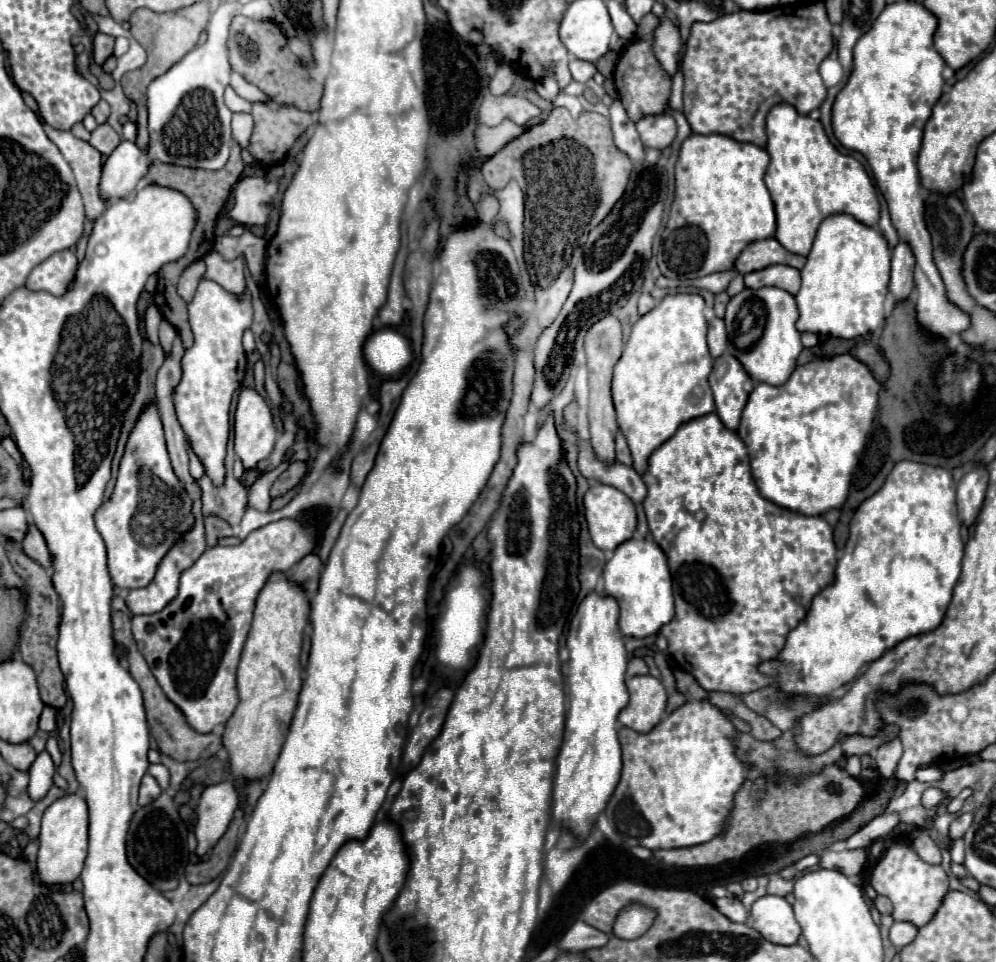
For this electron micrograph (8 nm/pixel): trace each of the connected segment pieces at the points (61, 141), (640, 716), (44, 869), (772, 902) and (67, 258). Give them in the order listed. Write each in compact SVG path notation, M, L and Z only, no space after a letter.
M20 91L22 93L22 99L24 99L24 103L38 115L38 119L40 119L40 123L44 125L44 131L46 131L46 135L48 135L48 139L60 149L60 153L64 155L64 159L68 161L68 165L72 167L72 171L74 171L74 177L76 177L76 183L78 183L78 189L80 189L80 195L82 195L82 199L84 199L84 207L86 207L86 219L90 219L90 221L96 221L102 213L104 213L104 209L106 209L106 201L100 197L100 193L98 193L98 185L100 185L100 175L102 175L102 155L100 155L100 151L98 149L94 149L88 141L82 141L82 139L78 139L78 137L74 137L70 131L62 131L62 129L54 129L54 127L50 127L44 119L42 119L42 115L38 113L38 103L34 101L34 97L30 95L30 93L26 93L26 91Z
M636 675L626 681L630 701L620 711L618 721L634 731L650 731L660 723L666 707L664 685L652 675Z
M70 793L56 799L42 817L42 831L38 835L40 851L36 861L38 879L48 885L72 883L80 877L88 853L88 805L80 793Z
M764 895L750 909L752 927L770 943L794 945L800 937L800 925L794 919L792 905L778 895Z
M64 249L60 253L54 253L44 263L36 265L26 281L26 287L30 291L48 291L56 297L64 295L70 287L70 283L76 277L78 259L70 249Z

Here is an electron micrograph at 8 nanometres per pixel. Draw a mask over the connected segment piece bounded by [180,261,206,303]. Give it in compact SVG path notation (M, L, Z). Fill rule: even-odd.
M196 261L196 263L192 263L192 267L188 267L188 271L184 271L184 275L180 277L180 295L182 295L182 299L184 299L186 303L192 301L194 291L196 291L196 287L198 287L198 281L202 279L204 271L206 271L206 265L204 265L202 261Z

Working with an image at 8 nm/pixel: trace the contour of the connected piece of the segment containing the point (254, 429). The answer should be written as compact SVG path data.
M242 387L238 395L234 437L234 451L246 469L254 469L274 449L276 427L270 407L252 387Z

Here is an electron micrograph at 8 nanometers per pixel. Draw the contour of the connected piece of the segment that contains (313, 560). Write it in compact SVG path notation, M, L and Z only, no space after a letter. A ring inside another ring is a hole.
M310 553L298 561L296 569L290 573L290 579L302 585L308 593L314 593L318 589L316 577L320 581L320 571L322 571L322 559L316 553Z

